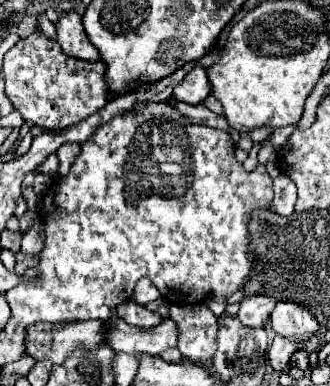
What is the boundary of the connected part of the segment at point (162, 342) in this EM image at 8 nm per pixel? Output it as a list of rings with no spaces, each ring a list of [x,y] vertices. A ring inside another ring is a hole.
[[[116,309],[108,319],[108,345],[114,351],[124,353],[152,353],[160,355],[168,347],[176,347],[178,329],[172,319],[162,321],[160,325],[149,329],[132,327],[118,317]]]

